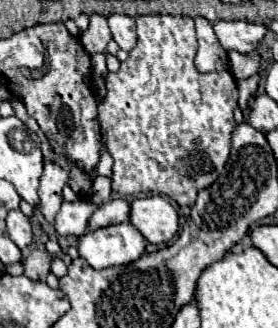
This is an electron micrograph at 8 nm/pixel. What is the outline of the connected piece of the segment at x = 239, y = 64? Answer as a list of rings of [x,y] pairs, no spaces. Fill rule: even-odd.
[[[229,51],[229,59],[231,59],[231,73],[235,75],[235,79],[247,79],[247,77],[251,77],[253,73],[257,73],[257,69],[259,69],[259,65],[251,65],[251,63],[255,63],[255,59],[261,59],[261,56],[258,53],[251,55],[241,55],[241,53],[237,53],[237,51]]]

